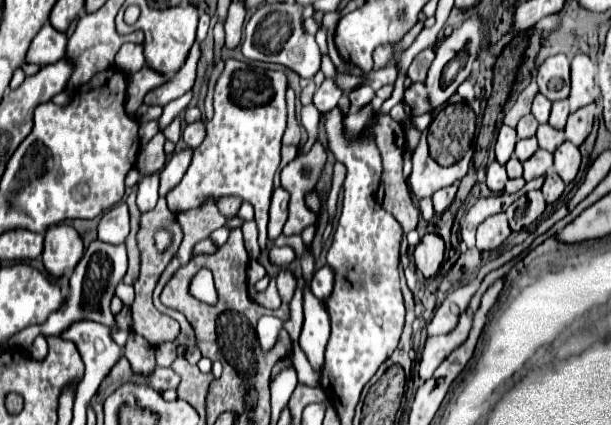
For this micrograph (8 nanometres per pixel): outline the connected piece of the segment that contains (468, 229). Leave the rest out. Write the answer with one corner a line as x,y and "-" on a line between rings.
493,195
493,197
485,197
479,199
465,215
463,225
461,225
461,239
467,243
467,247
475,247
475,229
479,227
479,223
495,213
501,211
501,197

